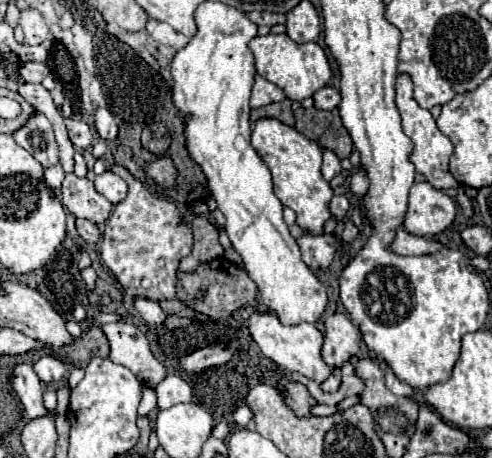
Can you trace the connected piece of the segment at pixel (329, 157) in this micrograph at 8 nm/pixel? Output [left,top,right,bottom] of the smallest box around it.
[322,150,342,182]

